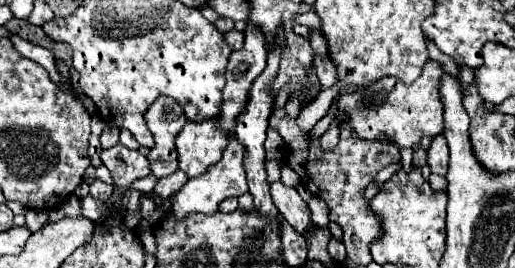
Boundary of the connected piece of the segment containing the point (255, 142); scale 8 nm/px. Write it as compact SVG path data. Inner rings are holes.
M269 53L265 73L261 73L261 77L257 77L257 81L253 83L253 97L249 97L249 109L245 109L245 113L241 113L241 121L237 121L237 129L235 129L235 137L247 147L245 157L249 157L249 161L245 161L245 169L249 169L249 193L253 195L255 209L261 211L269 219L273 219L273 199L271 199L271 193L269 193L269 185L265 181L267 175L265 175L265 149L263 149L263 143L265 143L267 119L271 115L273 97L269 97L269 93L265 93L265 81L273 81L273 77L277 75L277 65L279 65L277 53Z

